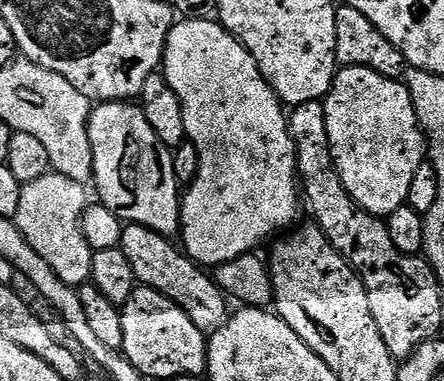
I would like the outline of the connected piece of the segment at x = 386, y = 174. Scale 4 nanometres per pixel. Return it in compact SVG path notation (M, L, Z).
M346 66L337 69L336 79L323 103L332 158L336 161L336 171L340 174L342 184L366 212L377 216L393 214L399 206L407 203L415 173L426 162L426 135L420 128L414 100L407 85L365 66Z

